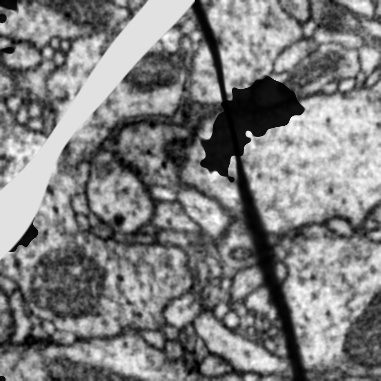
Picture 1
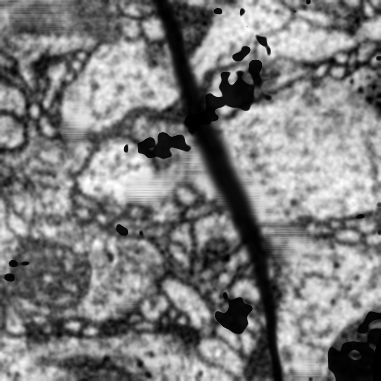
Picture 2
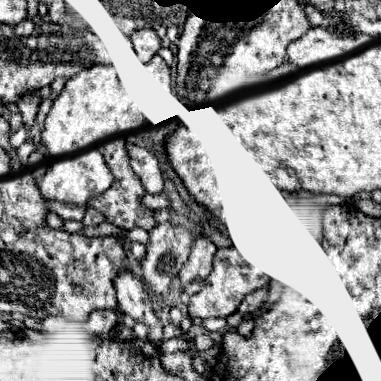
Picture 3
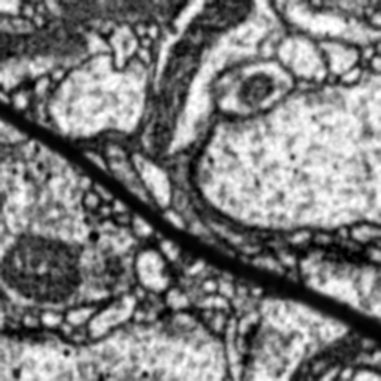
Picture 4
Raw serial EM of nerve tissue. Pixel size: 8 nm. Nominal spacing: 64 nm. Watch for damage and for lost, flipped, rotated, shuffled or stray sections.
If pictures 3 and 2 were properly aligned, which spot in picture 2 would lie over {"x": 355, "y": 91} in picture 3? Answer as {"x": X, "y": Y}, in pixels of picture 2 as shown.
{"x": 330, "y": 117}

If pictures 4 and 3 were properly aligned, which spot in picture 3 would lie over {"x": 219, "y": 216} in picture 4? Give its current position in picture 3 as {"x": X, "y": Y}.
{"x": 205, "y": 202}

